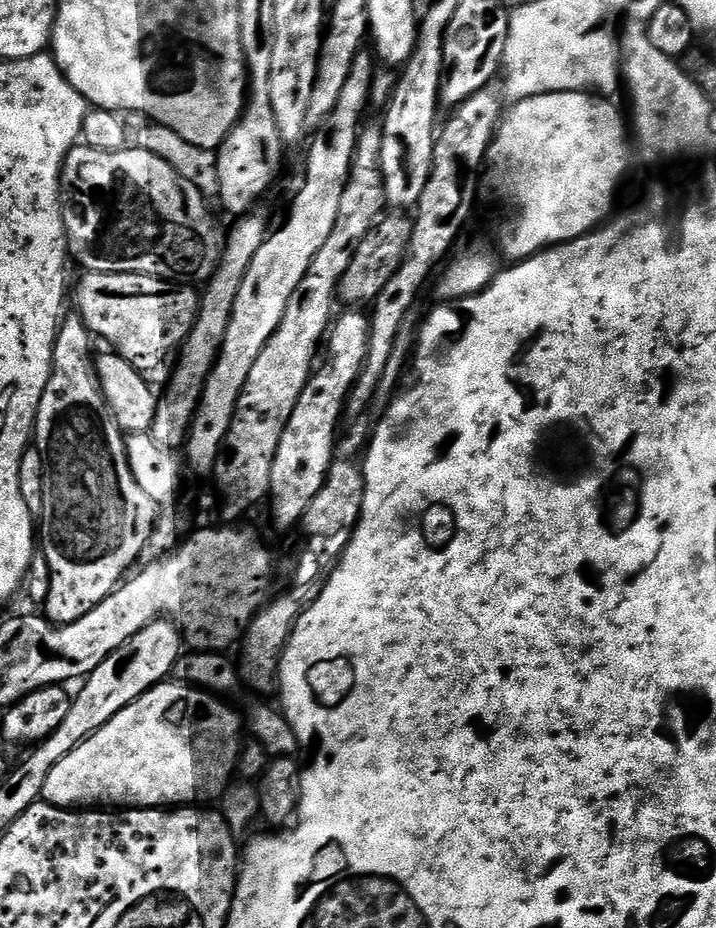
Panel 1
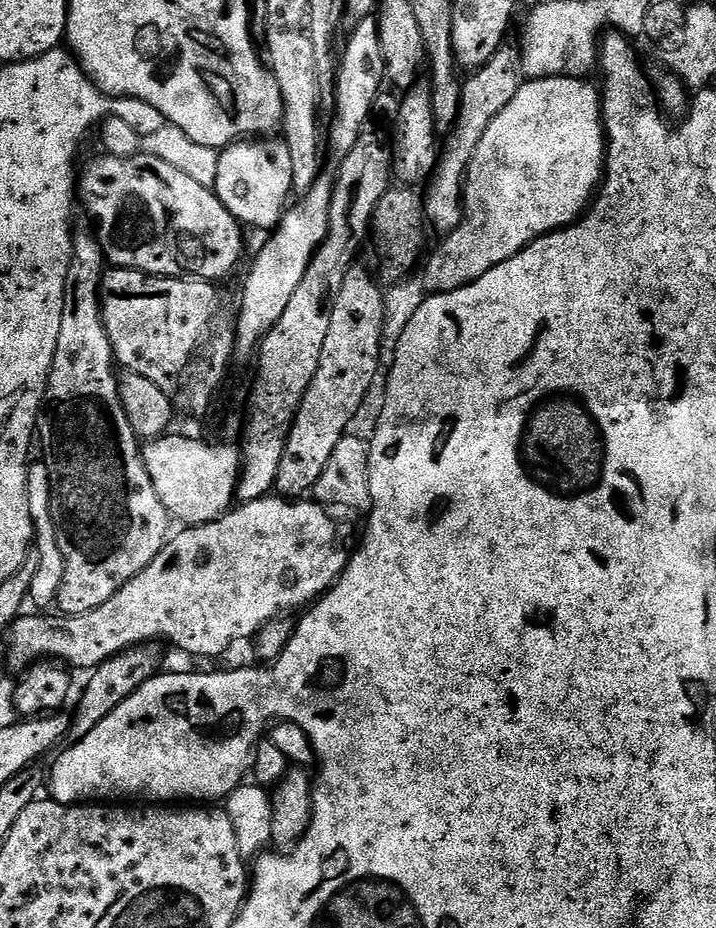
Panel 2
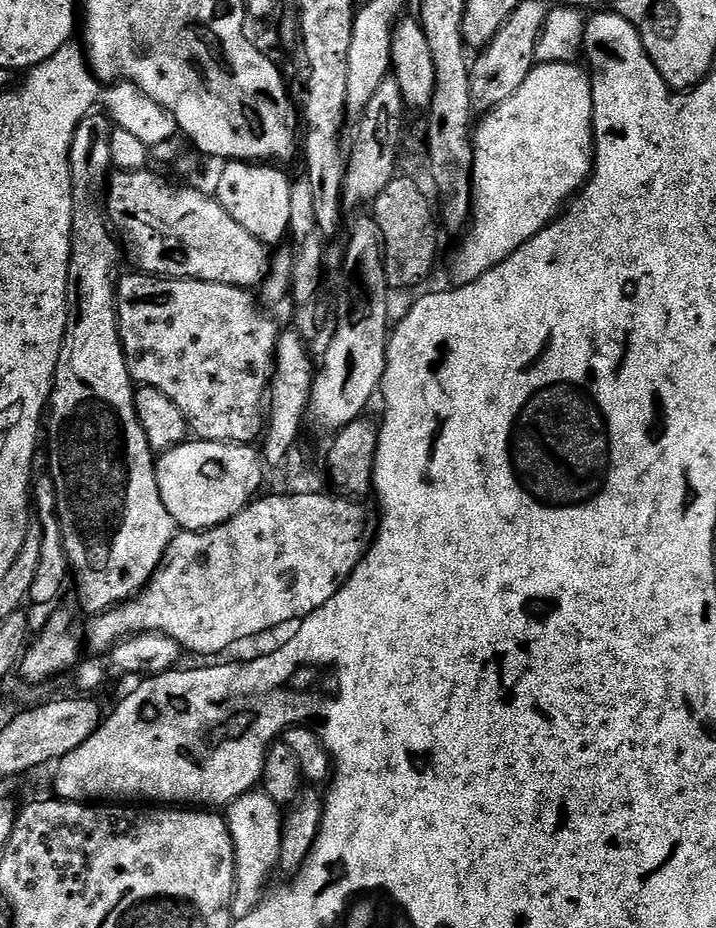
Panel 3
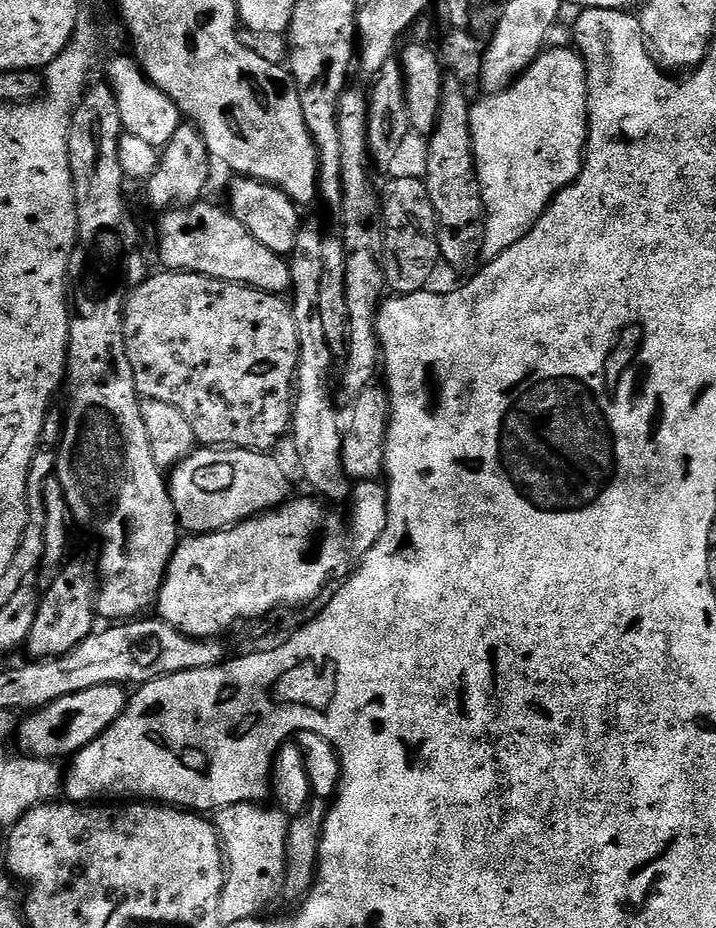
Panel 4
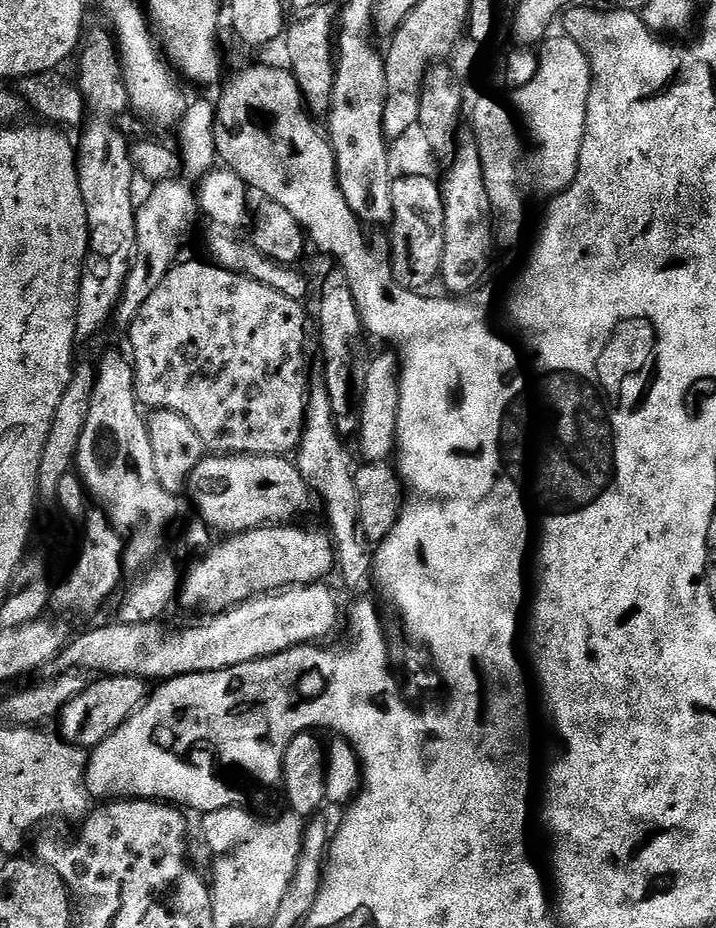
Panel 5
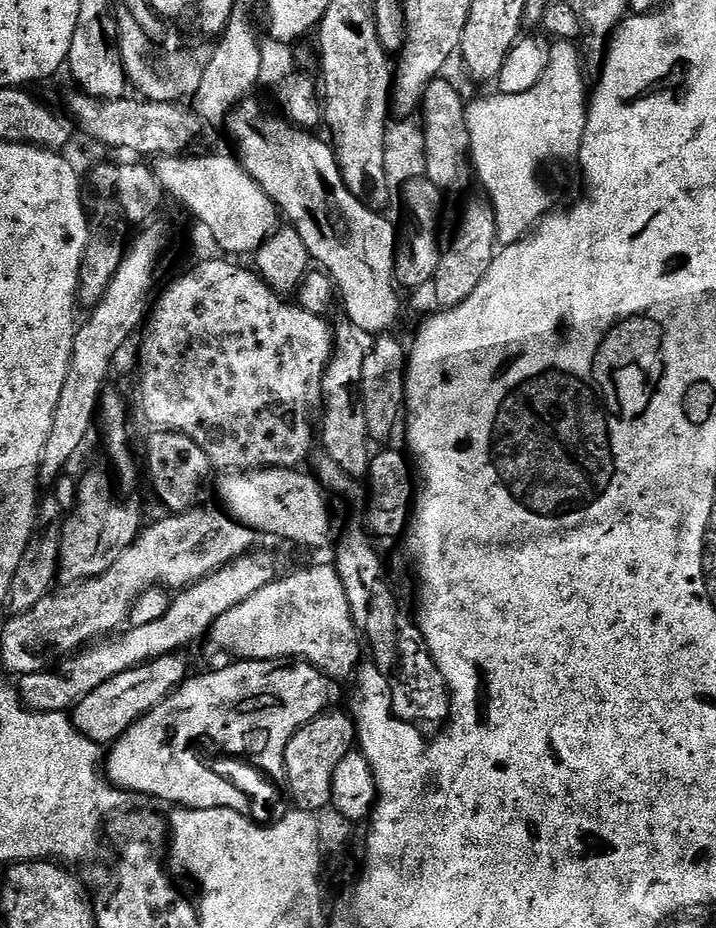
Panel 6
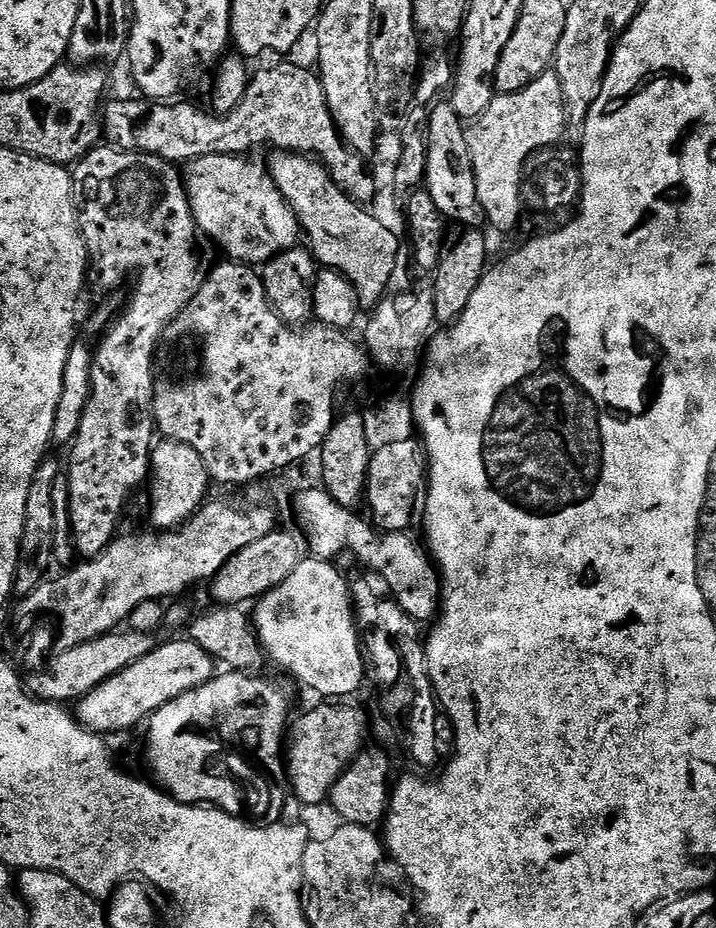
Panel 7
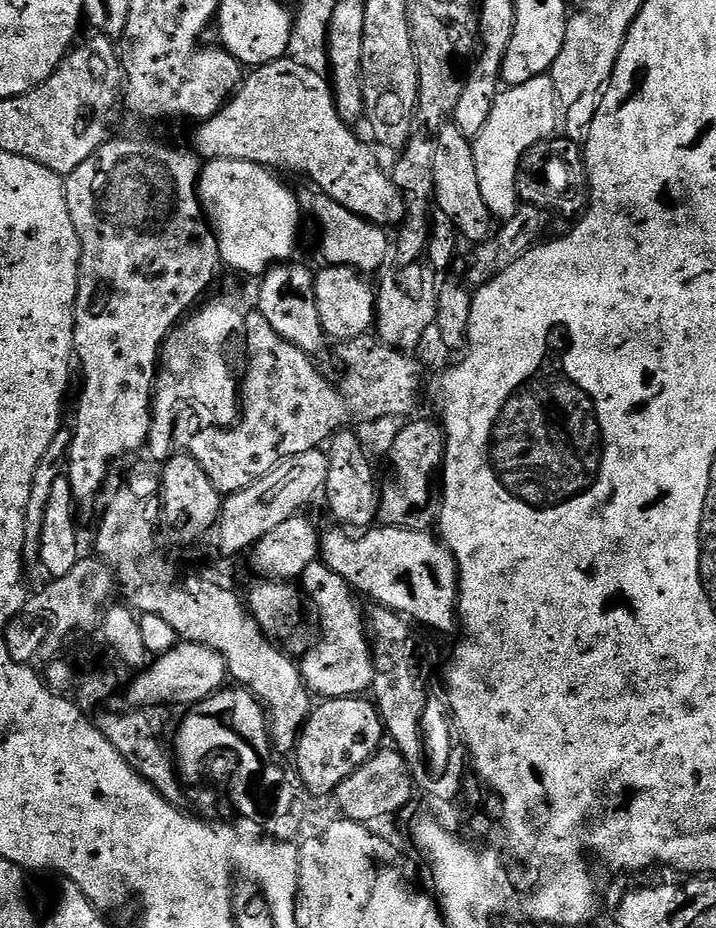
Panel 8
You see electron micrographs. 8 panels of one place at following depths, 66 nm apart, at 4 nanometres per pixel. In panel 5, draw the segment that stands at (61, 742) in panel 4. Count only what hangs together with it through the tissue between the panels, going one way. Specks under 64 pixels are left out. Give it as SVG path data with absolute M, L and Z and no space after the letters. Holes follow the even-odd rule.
M109 676L97 680L100 680L97 684L89 683L74 702L60 711L58 717L59 735L80 750L91 750L110 738L110 734L117 732L146 699L145 681L136 676Z

